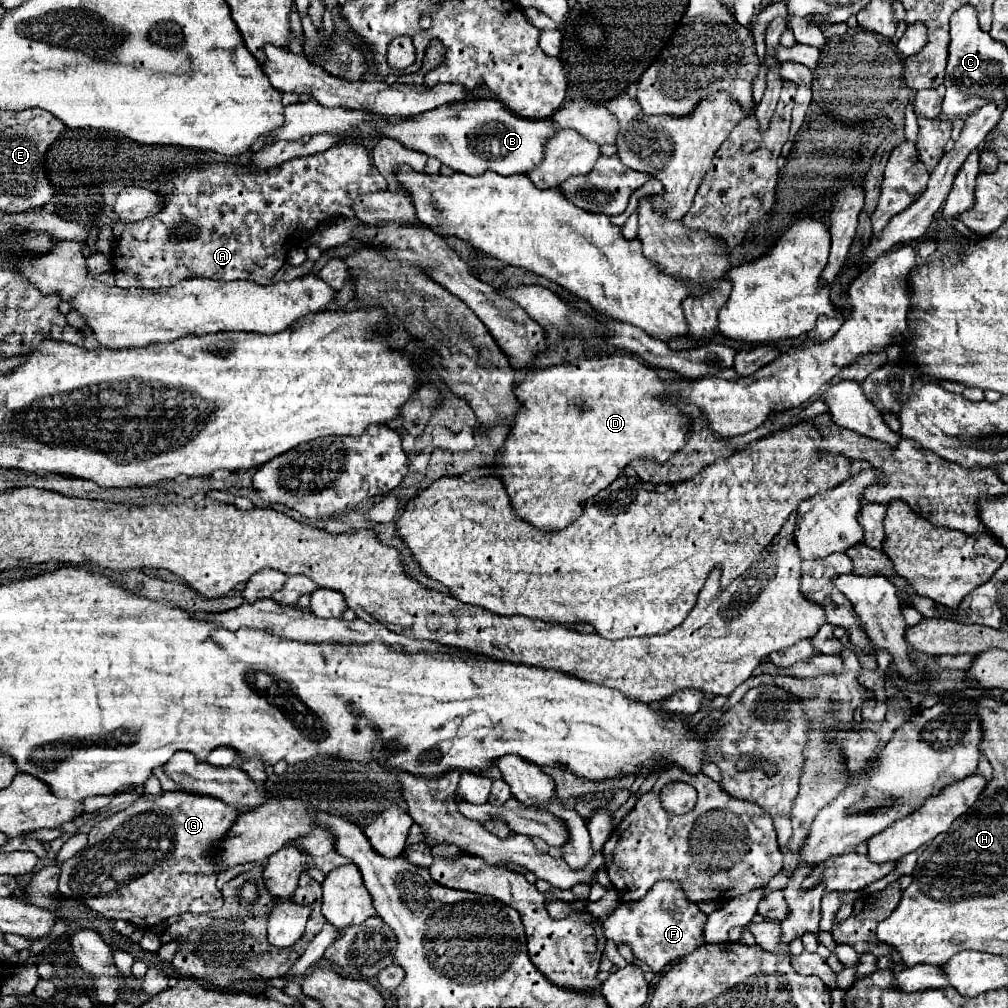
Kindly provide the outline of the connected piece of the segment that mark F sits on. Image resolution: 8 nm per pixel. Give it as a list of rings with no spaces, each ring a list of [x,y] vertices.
[[[658,881],[640,901],[620,903],[620,907],[604,921],[604,935],[616,945],[628,945],[636,959],[644,961],[654,973],[660,973],[668,963],[704,945],[704,923],[706,915],[696,903],[686,899],[678,881]]]

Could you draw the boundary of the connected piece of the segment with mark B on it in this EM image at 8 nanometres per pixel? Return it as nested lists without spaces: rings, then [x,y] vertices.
[[[494,99],[442,105],[434,111],[416,115],[412,119],[402,119],[384,127],[384,137],[396,139],[410,151],[426,153],[440,159],[454,171],[470,175],[482,175],[486,169],[492,169],[500,175],[530,171],[530,167],[542,161],[544,143],[554,133],[556,129],[550,119],[524,119]]]

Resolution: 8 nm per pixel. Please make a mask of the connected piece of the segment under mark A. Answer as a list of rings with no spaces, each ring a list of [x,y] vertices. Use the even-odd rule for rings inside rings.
[[[338,143],[334,147],[330,147],[324,153],[316,153],[316,155],[308,155],[308,157],[298,157],[292,161],[286,161],[278,167],[266,169],[266,171],[252,171],[250,167],[244,167],[242,163],[214,163],[214,165],[204,165],[200,169],[192,169],[192,171],[182,171],[178,173],[174,179],[170,181],[162,181],[158,185],[158,193],[164,197],[164,205],[162,211],[158,215],[146,217],[142,221],[136,223],[128,223],[124,233],[120,235],[120,241],[116,241],[116,247],[112,249],[112,267],[114,267],[114,277],[116,277],[116,287],[122,289],[164,289],[164,287],[172,287],[184,279],[192,279],[192,277],[208,277],[208,279],[218,279],[218,281],[234,281],[234,279],[246,279],[246,281],[256,281],[260,285],[272,283],[272,277],[276,275],[276,271],[280,269],[278,265],[284,265],[284,257],[286,253],[278,253],[284,245],[288,245],[294,239],[294,233],[298,231],[314,231],[318,227],[318,223],[324,223],[328,219],[334,217],[354,217],[354,213],[350,211],[350,203],[352,199],[356,199],[358,195],[366,195],[366,193],[374,193],[374,191],[382,191],[386,189],[386,179],[378,173],[378,169],[374,167],[374,163],[368,157],[368,151],[364,145],[360,143]]]

